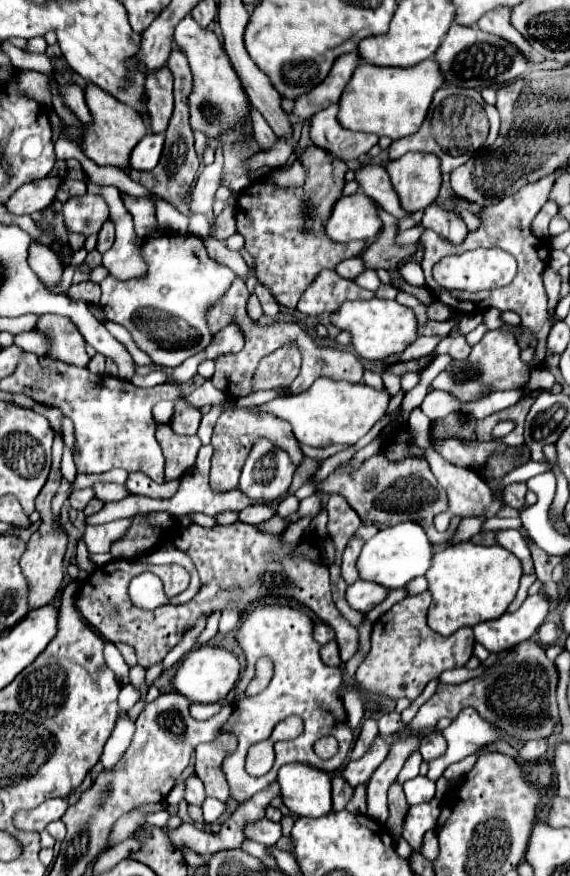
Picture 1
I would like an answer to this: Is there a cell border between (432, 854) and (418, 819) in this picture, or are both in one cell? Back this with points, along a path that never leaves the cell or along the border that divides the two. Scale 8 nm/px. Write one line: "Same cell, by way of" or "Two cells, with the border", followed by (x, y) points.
Two cells, with the border (421, 854), (424, 836), (426, 835), (426, 832), (430, 831), (431, 829), (434, 829)

